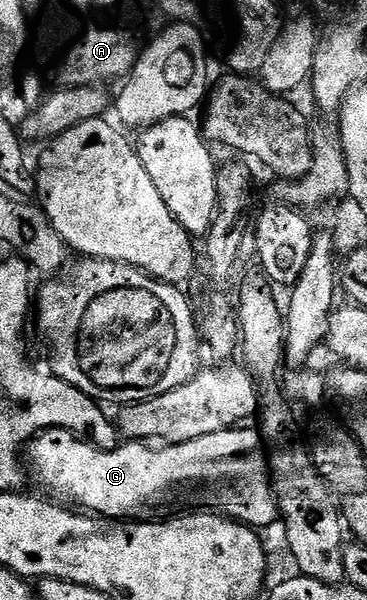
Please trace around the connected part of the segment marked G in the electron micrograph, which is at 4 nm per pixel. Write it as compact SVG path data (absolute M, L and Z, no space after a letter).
M230 428L199 436L195 440L172 444L150 444L136 440L118 445L116 450L100 450L91 442L69 430L42 430L28 443L23 462L28 473L41 486L66 498L66 503L105 520L149 520L160 510L169 510L180 502L202 502L202 507L242 522L244 526L262 528L279 518L277 497L269 480L269 463L256 429Z

